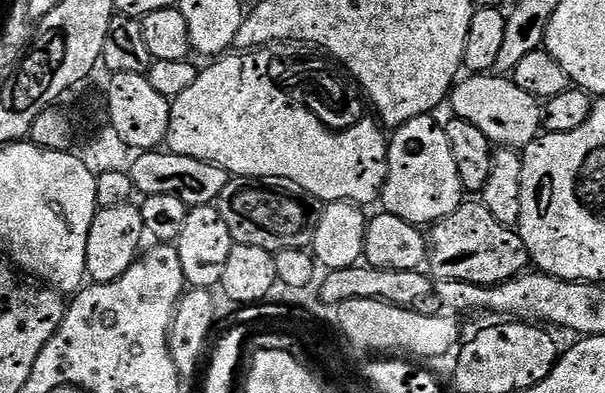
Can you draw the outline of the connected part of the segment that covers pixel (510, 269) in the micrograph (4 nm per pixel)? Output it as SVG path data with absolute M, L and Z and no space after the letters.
M465 199L454 214L437 220L431 232L427 237L426 268L437 280L457 280L489 288L492 284L513 280L529 267L530 257L519 231L498 222L479 199Z

